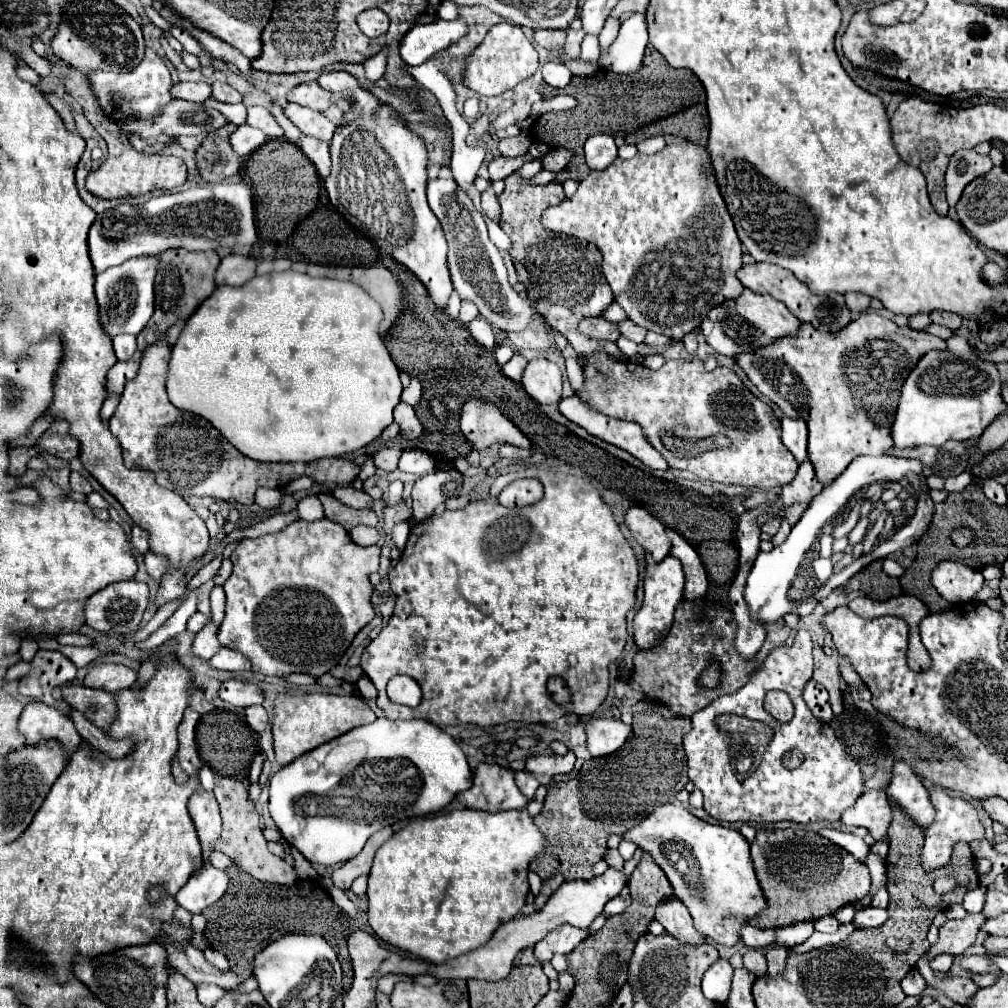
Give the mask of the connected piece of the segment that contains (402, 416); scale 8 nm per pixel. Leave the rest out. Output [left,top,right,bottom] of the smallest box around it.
[395,403,423,439]

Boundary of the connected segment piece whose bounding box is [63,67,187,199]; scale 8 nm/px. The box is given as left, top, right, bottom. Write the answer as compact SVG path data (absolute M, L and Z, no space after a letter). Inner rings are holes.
M67 67L67 75L65 75L63 83L65 83L67 93L83 107L85 117L99 131L99 135L107 141L107 147L109 147L107 161L101 163L101 167L97 171L89 173L89 177L87 177L89 193L93 193L95 197L101 197L101 199L139 197L139 195L145 195L145 193L155 191L155 189L171 191L171 189L177 189L177 187L181 187L185 183L187 167L185 167L185 163L181 159L167 157L167 155L143 155L143 153L139 153L139 151L135 151L131 147L131 143L129 143L129 139L125 135L119 135L117 123L107 119L101 113L101 107L97 107L97 101L93 99L93 93L89 89L89 83L85 83L85 77L83 77L81 71L77 71L75 67Z

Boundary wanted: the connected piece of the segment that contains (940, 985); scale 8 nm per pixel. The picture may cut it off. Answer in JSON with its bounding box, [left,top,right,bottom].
[915,961,977,1005]

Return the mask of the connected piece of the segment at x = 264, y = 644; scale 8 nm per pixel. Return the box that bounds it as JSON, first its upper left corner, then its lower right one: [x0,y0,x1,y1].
[217,519,379,677]

